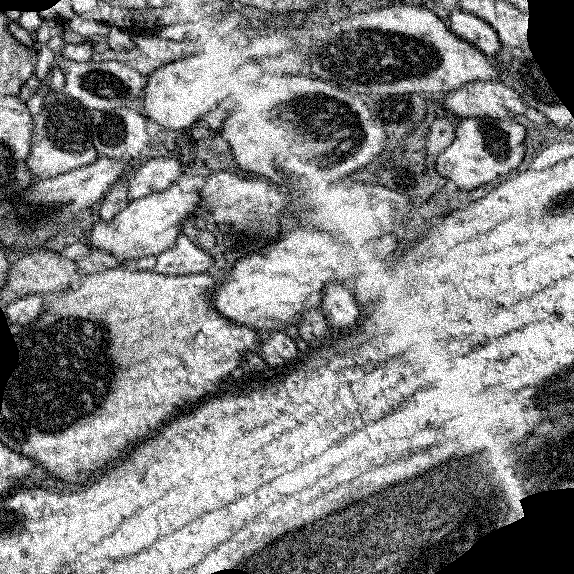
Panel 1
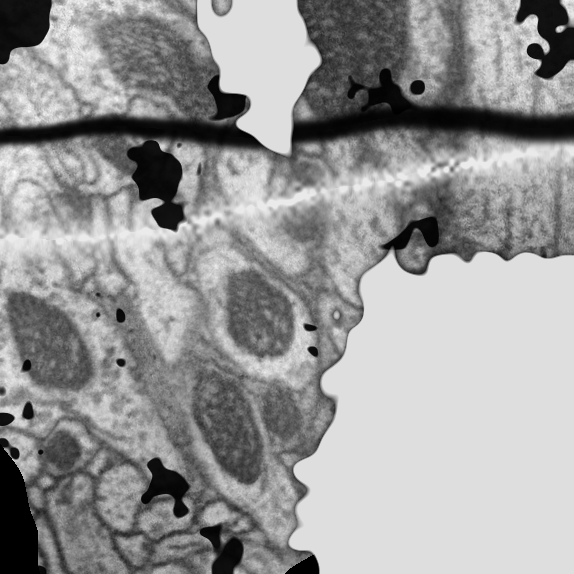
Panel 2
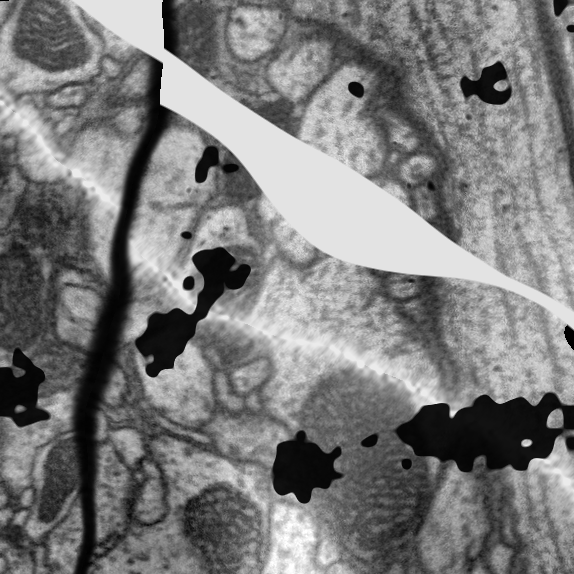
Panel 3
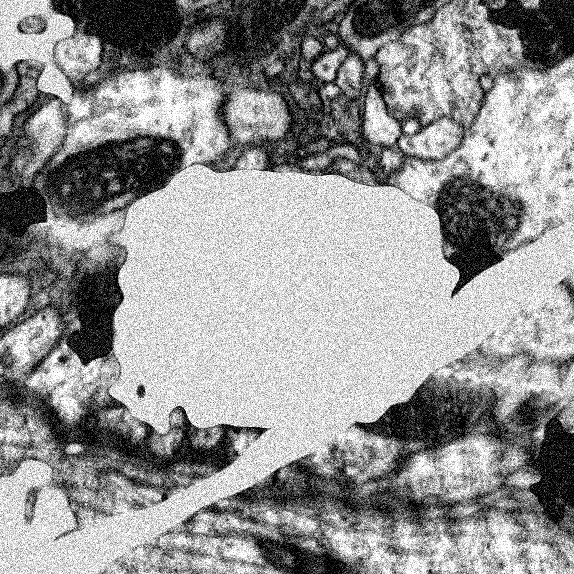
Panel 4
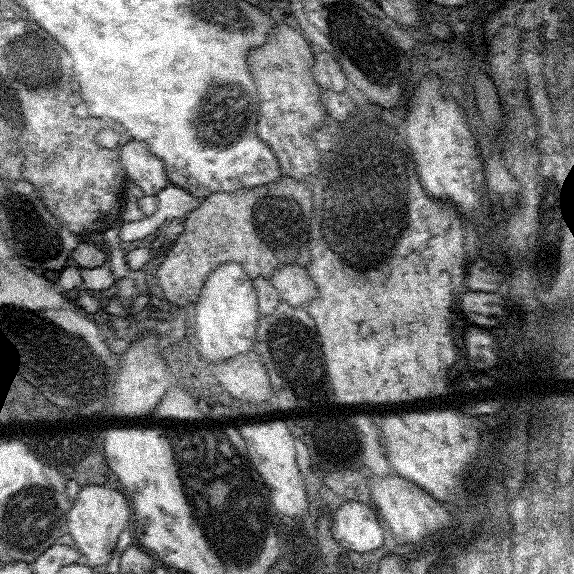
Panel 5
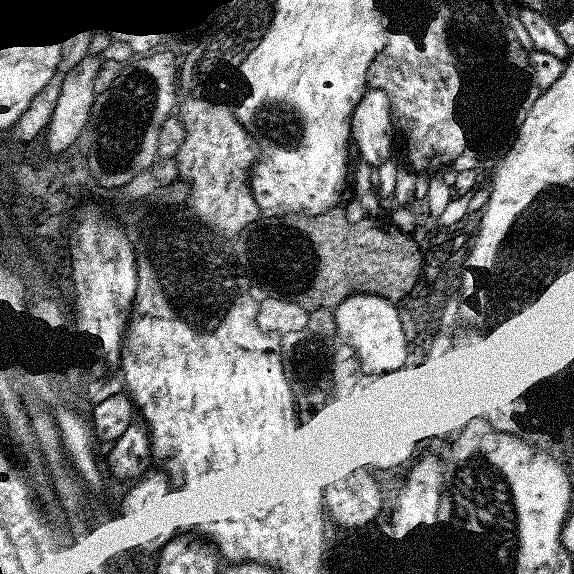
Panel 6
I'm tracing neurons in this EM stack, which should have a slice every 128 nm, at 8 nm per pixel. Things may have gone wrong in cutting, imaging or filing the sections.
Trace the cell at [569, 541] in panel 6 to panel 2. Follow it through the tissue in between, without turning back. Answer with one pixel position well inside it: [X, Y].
[119, 492]

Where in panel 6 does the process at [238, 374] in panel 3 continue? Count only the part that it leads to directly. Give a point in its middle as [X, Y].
[284, 315]

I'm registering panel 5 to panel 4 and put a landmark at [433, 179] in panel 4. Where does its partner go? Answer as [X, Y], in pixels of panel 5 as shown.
[182, 155]

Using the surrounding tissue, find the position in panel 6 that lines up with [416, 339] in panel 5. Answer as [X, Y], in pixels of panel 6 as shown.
[195, 394]

